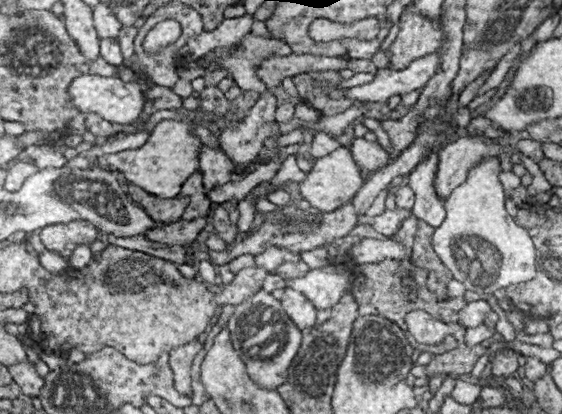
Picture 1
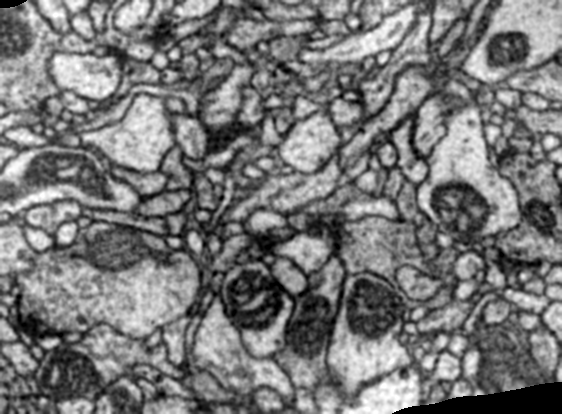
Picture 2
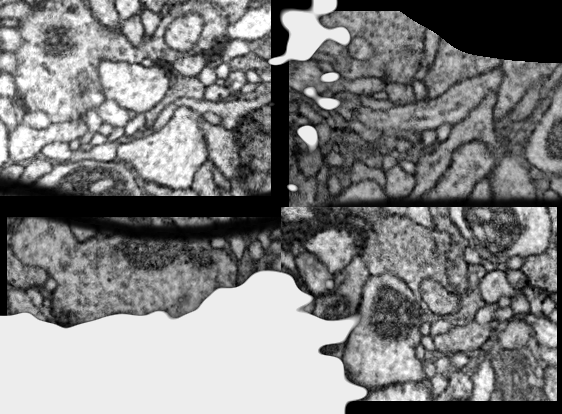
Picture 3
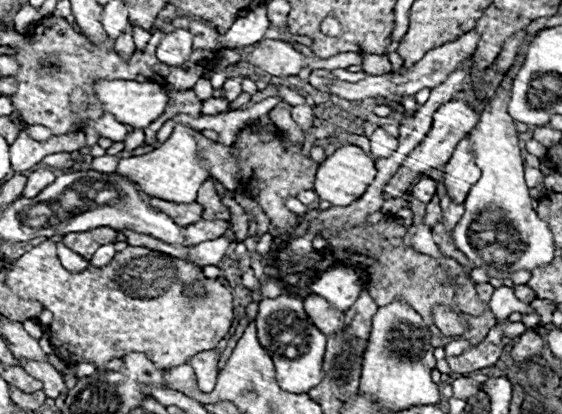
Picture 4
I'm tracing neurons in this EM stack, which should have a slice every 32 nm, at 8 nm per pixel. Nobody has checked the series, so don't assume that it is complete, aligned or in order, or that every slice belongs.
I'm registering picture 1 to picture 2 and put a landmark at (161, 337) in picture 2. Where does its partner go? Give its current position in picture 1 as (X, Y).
(167, 364)

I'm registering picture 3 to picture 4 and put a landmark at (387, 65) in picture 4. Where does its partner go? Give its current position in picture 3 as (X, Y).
(411, 95)

